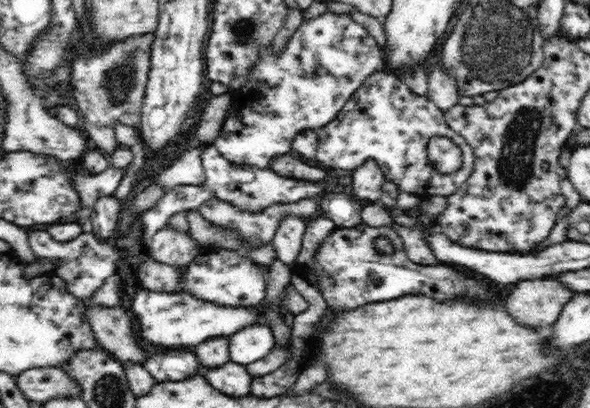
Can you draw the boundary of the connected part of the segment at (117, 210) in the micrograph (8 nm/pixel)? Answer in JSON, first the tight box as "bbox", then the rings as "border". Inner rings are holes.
{"bbox":[91,195,121,238],"border":[[[112,195],[101,196],[91,212],[92,233],[97,238],[111,238],[116,236],[117,224],[120,223],[121,214],[120,202],[117,202]]]}

